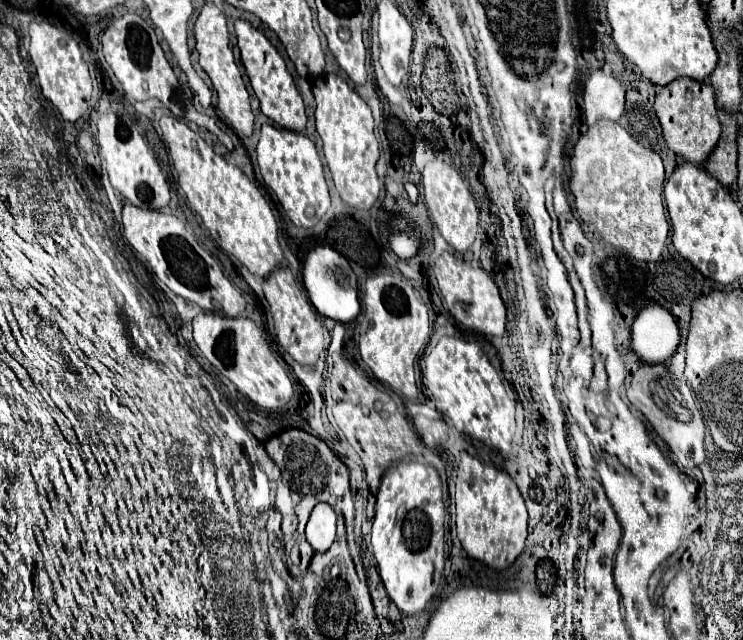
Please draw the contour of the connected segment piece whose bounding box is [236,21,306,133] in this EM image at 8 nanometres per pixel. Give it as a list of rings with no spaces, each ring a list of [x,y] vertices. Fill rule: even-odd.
[[[236,21],[237,45],[242,53],[242,63],[246,67],[246,73],[250,77],[250,85],[260,99],[262,113],[272,119],[276,125],[298,131],[302,133],[306,127],[306,113],[304,113],[304,101],[302,95],[298,93],[292,75],[286,69],[284,59],[276,51],[276,47],[258,31],[254,29],[248,21]]]

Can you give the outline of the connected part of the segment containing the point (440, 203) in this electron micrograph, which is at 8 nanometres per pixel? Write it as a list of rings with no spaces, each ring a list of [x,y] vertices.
[[[430,161],[422,169],[422,185],[424,185],[428,213],[436,223],[436,227],[440,229],[442,237],[456,251],[466,251],[474,243],[478,233],[478,207],[460,173],[444,161]]]

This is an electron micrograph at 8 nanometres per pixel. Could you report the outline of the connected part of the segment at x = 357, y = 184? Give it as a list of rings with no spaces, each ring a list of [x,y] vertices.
[[[338,75],[318,77],[314,83],[316,97],[316,131],[324,141],[324,157],[332,171],[334,185],[340,197],[356,207],[370,209],[380,193],[380,181],[376,175],[378,141],[374,137],[374,119],[370,107],[360,95]]]

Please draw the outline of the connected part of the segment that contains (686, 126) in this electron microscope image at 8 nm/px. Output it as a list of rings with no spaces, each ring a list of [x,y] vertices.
[[[688,77],[676,79],[660,89],[654,99],[654,111],[660,119],[666,145],[694,165],[702,165],[716,147],[722,127],[714,105],[714,89],[708,83],[698,83]]]

